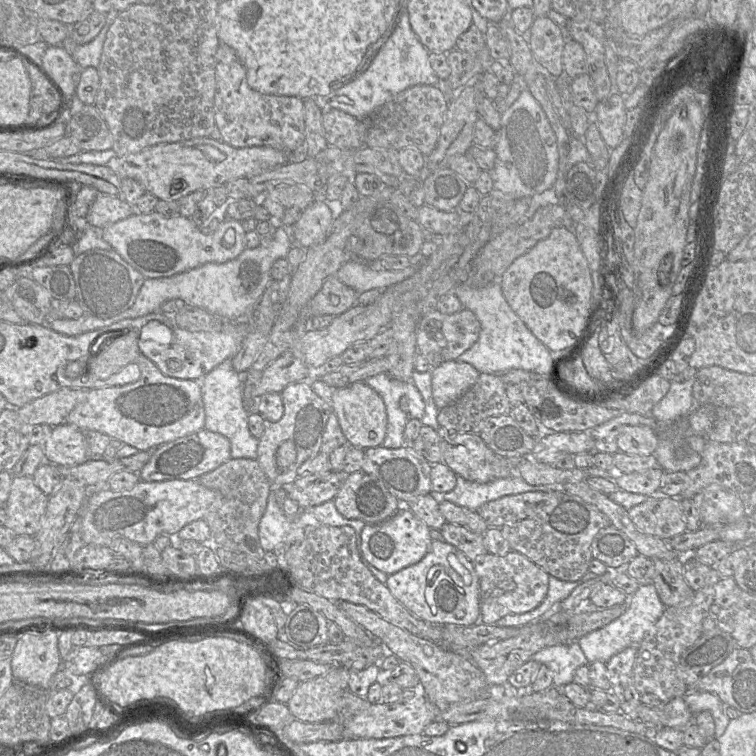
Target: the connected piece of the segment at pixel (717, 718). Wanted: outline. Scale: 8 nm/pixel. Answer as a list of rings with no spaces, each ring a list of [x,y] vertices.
[[[689,691],[683,698],[695,715],[702,711],[712,714],[715,724],[714,738],[720,738],[730,722],[723,711],[724,704],[721,700],[716,695],[704,691]]]

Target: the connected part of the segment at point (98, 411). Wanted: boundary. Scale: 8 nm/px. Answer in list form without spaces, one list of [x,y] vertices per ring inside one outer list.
[[[140,355],[135,363],[141,371],[141,376],[136,382],[91,389],[87,399],[72,410],[64,424],[72,424],[81,430],[88,429],[104,433],[140,451],[155,450],[162,444],[204,429],[205,410],[199,381],[166,376],[144,355]]]

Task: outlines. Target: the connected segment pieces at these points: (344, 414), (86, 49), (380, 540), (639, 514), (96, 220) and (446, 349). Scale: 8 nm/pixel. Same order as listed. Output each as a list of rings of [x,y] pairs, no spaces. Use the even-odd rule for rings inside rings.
[[[355,382],[335,388],[330,402],[347,442],[351,446],[366,449],[382,446],[387,430],[386,407],[381,396],[365,382]]]
[[[113,9],[110,12],[107,12],[104,27],[90,42],[85,44],[75,44],[69,37],[67,37],[62,43],[61,46],[71,55],[81,69],[98,67],[106,34],[119,13],[119,11]]]
[[[400,502],[400,508],[390,518],[381,523],[366,524],[362,529],[361,554],[374,567],[391,575],[419,562],[429,551],[432,541],[431,528],[412,513],[408,508],[408,503]]]
[[[658,493],[630,508],[629,517],[642,532],[669,540],[687,531],[680,499]]]
[[[99,193],[87,214],[87,221],[95,228],[104,228],[135,214],[134,207],[118,197]]]
[[[463,308],[454,314],[433,310],[422,316],[416,325],[416,353],[422,354],[436,367],[442,362],[455,360],[478,339],[481,325],[476,315]]]

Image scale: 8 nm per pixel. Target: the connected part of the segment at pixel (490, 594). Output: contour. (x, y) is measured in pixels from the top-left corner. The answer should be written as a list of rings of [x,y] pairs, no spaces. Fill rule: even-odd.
[[[516,551],[505,556],[486,553],[474,561],[474,567],[479,579],[480,623],[493,625],[506,615],[530,612],[548,593],[550,575]]]

